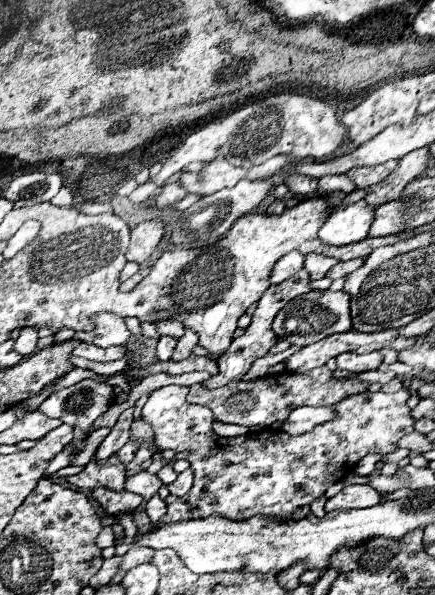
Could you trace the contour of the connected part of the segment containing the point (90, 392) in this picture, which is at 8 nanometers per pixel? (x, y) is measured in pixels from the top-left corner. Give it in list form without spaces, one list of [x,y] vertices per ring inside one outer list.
[[[81,380],[81,382],[75,384],[75,386],[69,386],[69,388],[59,390],[57,394],[51,394],[51,396],[37,408],[39,412],[43,412],[43,414],[49,416],[49,418],[59,418],[61,422],[67,422],[67,424],[75,426],[73,442],[49,462],[45,474],[53,474],[53,472],[57,472],[59,468],[69,466],[71,456],[73,456],[75,452],[79,452],[79,448],[83,448],[83,442],[85,442],[85,438],[87,438],[87,434],[89,434],[89,430],[91,430],[95,418],[101,416],[111,404],[113,404],[113,388],[111,388],[109,384],[99,384],[99,382],[95,382],[95,380]]]

